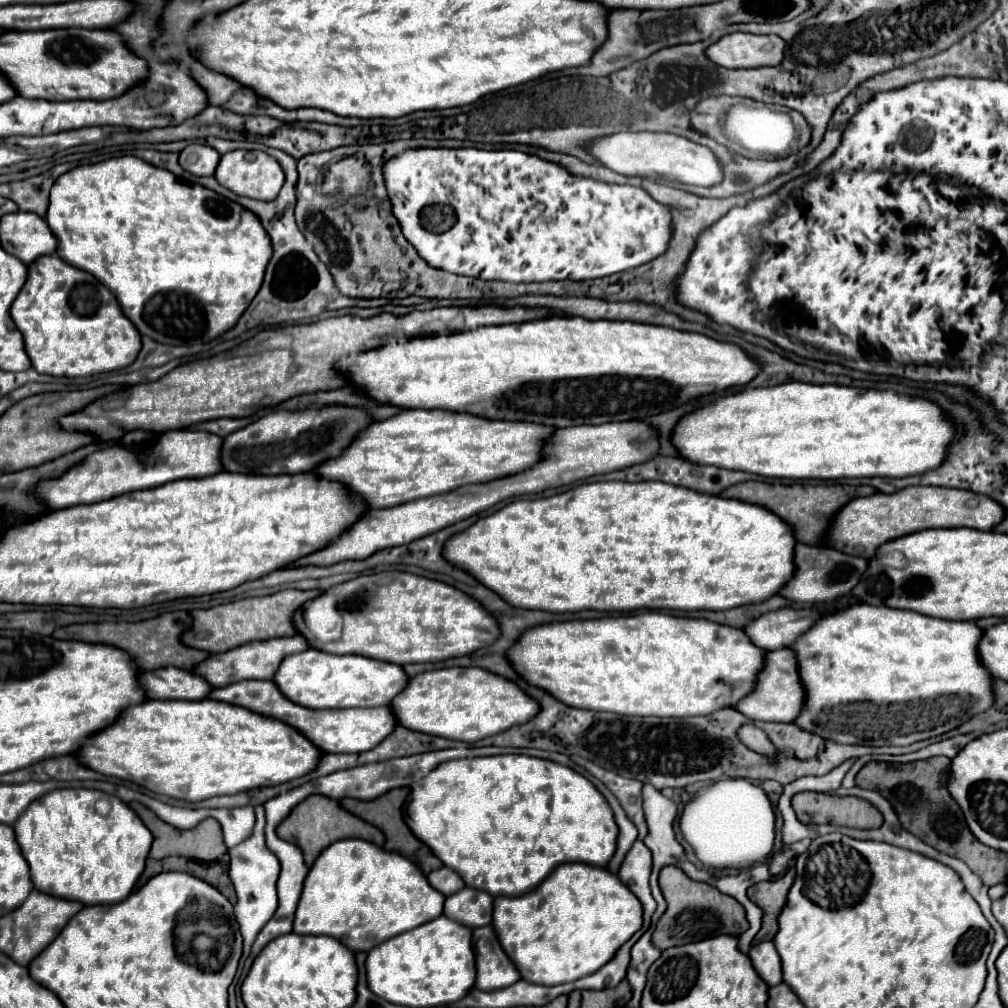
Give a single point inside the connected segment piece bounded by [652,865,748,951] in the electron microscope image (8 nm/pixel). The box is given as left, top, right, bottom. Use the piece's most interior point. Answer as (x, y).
(696, 911)

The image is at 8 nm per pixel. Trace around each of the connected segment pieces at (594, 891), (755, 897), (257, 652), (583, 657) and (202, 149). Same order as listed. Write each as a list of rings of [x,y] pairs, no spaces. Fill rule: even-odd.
[[[562,863],[534,891],[520,897],[496,897],[492,927],[522,979],[560,985],[596,973],[642,929],[642,903],[608,869]]]
[[[788,869],[782,877],[756,883],[748,889],[750,901],[756,903],[764,911],[762,929],[754,937],[754,943],[772,941],[774,935],[778,933],[778,915],[780,915],[782,907],[786,905],[786,895],[794,883],[794,875],[796,875],[796,871]]]
[[[302,635],[254,641],[254,643],[246,643],[246,645],[240,645],[236,649],[230,649],[226,653],[218,653],[218,655],[208,657],[206,661],[200,663],[200,667],[194,669],[194,673],[208,679],[208,683],[212,683],[214,687],[224,687],[224,685],[230,685],[230,683],[236,683],[236,681],[242,681],[242,679],[274,679],[274,675],[276,675],[280,663],[284,661],[284,657],[288,657],[292,653],[306,651],[308,647],[310,645]]]
[[[644,611],[624,617],[548,623],[546,627],[538,627],[538,631],[530,631],[530,635],[522,635],[522,643],[508,651],[508,659],[528,683],[546,689],[566,705],[618,715],[682,717],[710,715],[734,707],[750,695],[764,669],[766,653],[768,651],[756,647],[738,627],[720,625],[708,619]]]
[[[188,145],[182,153],[180,153],[180,165],[182,169],[194,173],[194,175],[212,175],[216,171],[220,153],[212,147],[206,145]]]

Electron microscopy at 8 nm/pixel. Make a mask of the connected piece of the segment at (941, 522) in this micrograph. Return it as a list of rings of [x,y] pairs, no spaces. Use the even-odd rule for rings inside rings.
[[[908,487],[896,491],[892,495],[876,493],[870,497],[852,499],[842,511],[838,511],[838,519],[834,519],[834,527],[830,527],[830,547],[838,547],[850,555],[862,555],[864,559],[872,559],[880,545],[894,541],[902,535],[910,535],[922,529],[934,527],[972,527],[980,531],[992,531],[998,523],[1002,523],[1006,509],[998,505],[992,497],[950,489],[950,487]]]

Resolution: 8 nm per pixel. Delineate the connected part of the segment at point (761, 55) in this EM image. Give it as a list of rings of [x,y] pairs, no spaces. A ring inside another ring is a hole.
[[[730,33],[706,49],[710,61],[720,67],[766,67],[780,65],[784,59],[784,41],[778,35]]]

